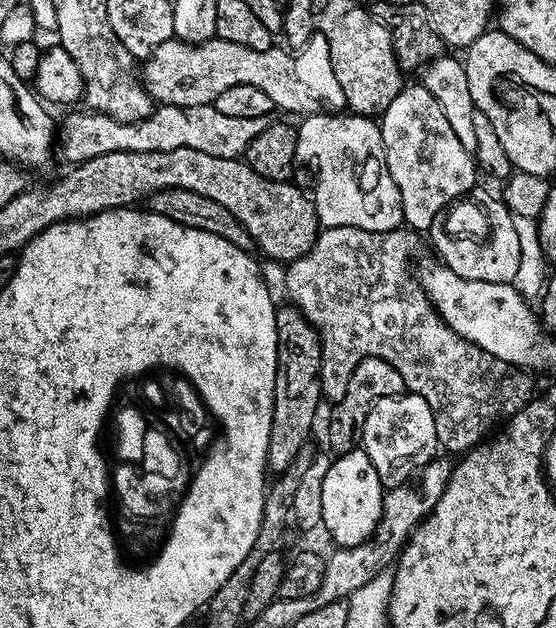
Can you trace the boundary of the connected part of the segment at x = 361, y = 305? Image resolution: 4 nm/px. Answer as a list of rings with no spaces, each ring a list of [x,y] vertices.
[[[326,227],[318,230],[312,249],[284,268],[285,291],[293,302],[290,304],[304,315],[305,322],[319,329],[321,394],[326,400],[336,401],[347,393],[347,381],[351,381],[351,373],[355,373],[359,361],[379,357],[387,361],[387,365],[399,369],[399,377],[403,377],[412,394],[423,397],[423,401],[431,405],[440,450],[464,453],[472,451],[502,421],[525,408],[534,394],[533,383],[524,370],[507,369],[506,364],[495,362],[492,355],[456,335],[441,320],[432,301],[411,274],[411,267],[409,271],[409,258],[417,247],[417,239],[418,232],[412,229],[368,231],[354,227]]]

